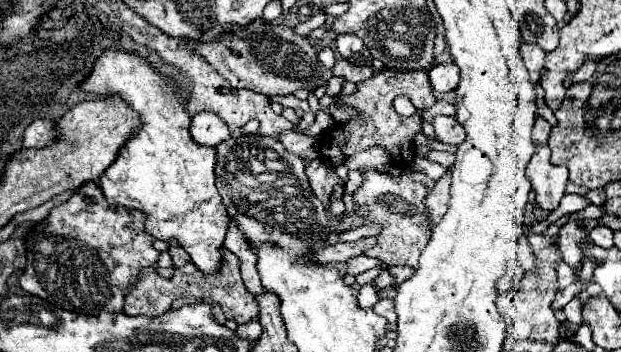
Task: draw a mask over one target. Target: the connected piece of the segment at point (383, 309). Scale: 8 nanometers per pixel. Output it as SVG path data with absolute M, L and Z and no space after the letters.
M380 299L374 305L374 311L388 319L388 325L386 325L388 331L396 331L396 311L394 311L394 301L392 299Z

